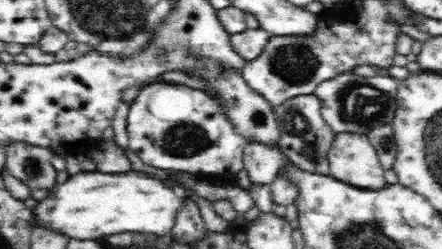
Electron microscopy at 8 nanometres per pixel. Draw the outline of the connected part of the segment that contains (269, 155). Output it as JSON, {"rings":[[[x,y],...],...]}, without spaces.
{"rings":[[[248,143],[243,153],[243,169],[250,177],[251,186],[266,186],[278,176],[278,166],[284,162],[282,153],[270,147]]]}

